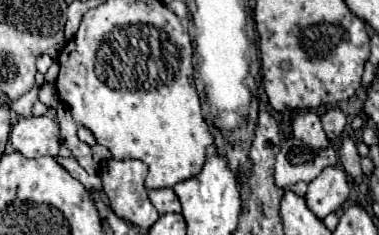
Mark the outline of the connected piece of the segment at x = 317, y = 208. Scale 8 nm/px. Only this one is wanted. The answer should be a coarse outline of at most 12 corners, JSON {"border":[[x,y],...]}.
{"border":[[325,167],[305,193],[319,219],[337,211],[347,197],[347,173]]}

